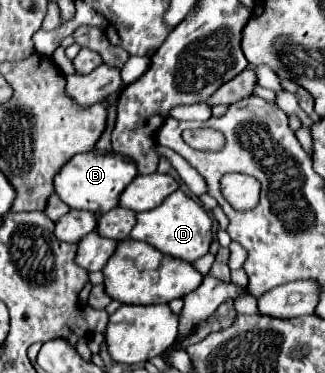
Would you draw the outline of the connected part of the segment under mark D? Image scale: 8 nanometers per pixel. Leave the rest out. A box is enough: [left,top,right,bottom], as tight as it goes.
[131,189,211,263]

